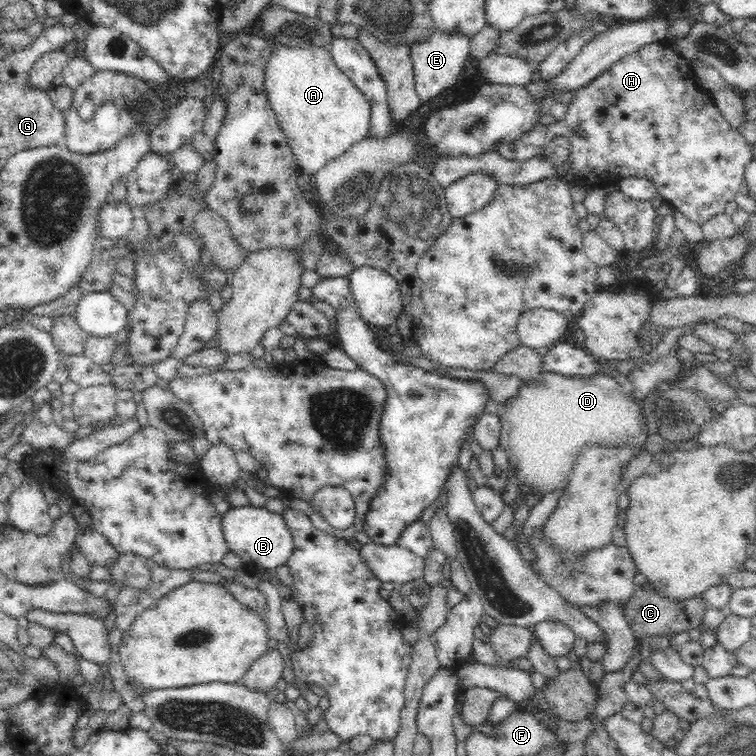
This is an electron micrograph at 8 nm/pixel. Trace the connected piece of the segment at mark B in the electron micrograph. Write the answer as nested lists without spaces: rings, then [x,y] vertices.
[[[254,505],[232,507],[222,514],[222,533],[229,550],[242,560],[242,566],[248,572],[274,571],[278,566],[286,565],[294,550],[294,539],[286,525],[284,517],[271,512],[266,507]]]

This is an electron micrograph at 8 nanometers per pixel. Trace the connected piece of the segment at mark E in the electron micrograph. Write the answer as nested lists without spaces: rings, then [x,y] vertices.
[[[434,29],[424,42],[414,42],[410,50],[410,59],[414,65],[415,89],[422,102],[428,102],[442,94],[446,88],[454,86],[460,72],[470,55],[470,37],[458,33],[446,33]]]

